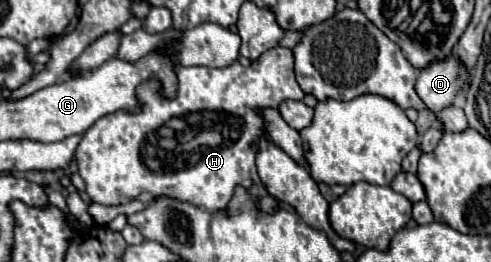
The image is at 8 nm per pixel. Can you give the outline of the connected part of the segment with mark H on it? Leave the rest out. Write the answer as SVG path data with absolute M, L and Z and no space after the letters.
M274 47L262 53L250 67L242 67L234 61L228 67L174 67L178 77L176 97L164 97L162 85L156 77L146 79L136 89L138 111L114 111L98 119L82 137L76 147L78 173L86 183L86 193L94 203L102 205L124 205L130 199L140 199L142 203L154 201L154 197L168 195L180 201L190 201L202 209L218 211L224 209L232 197L236 185L250 187L258 183L258 173L254 165L258 139L264 137L264 121L254 111L256 107L278 107L286 99L302 99L294 69L292 51L284 47Z

